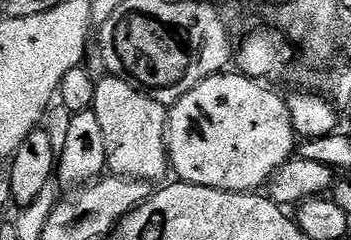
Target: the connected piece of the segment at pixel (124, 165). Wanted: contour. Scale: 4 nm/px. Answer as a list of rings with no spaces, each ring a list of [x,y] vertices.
[[[110,74],[104,75],[104,80],[100,79],[95,85],[95,103],[93,111],[97,114],[97,122],[101,126],[101,135],[105,138],[105,150],[107,151],[107,168],[110,169],[114,175],[125,176],[129,180],[146,180],[148,182],[162,181],[163,175],[168,175],[169,161],[167,158],[167,113],[168,109],[164,105],[159,104],[153,98],[149,98],[145,94],[141,94],[141,90],[133,90],[133,86],[129,86],[129,82],[125,82],[121,78],[112,76]]]

